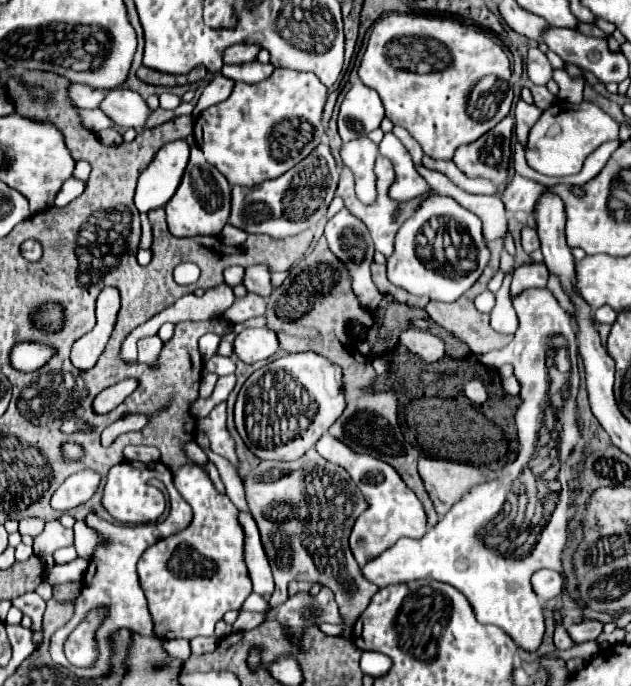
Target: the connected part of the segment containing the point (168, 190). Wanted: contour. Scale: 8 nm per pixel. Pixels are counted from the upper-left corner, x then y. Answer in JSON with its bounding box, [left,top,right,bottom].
[134,139,190,213]

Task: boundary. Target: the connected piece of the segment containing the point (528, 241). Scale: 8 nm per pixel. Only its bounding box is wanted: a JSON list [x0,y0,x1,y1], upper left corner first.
[522,227,540,253]

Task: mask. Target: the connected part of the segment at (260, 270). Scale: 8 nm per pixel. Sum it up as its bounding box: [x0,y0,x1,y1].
[242,265,274,297]

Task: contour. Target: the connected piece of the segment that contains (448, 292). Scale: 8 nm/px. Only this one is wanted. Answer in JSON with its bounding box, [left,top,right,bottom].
[388,195,488,301]

